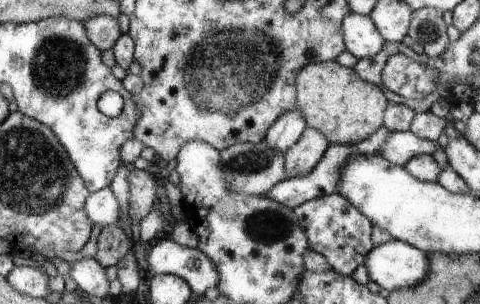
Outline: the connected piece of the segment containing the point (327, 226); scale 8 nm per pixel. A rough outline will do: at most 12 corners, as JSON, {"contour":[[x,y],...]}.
{"contour":[[338,193],[294,208],[312,250],[350,277],[373,223]]}

